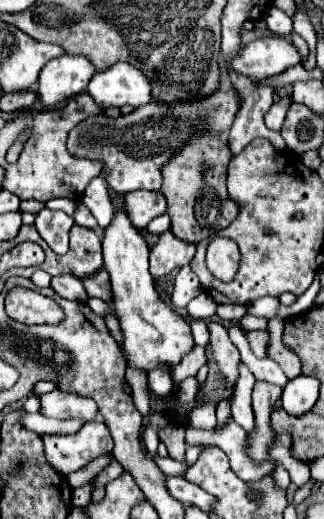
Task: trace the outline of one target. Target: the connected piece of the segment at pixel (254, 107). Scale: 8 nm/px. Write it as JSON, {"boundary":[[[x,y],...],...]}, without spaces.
{"boundary":[[[230,74],[230,80],[232,86],[240,90],[242,98],[242,110],[238,110],[228,136],[228,148],[232,156],[238,156],[244,150],[244,146],[248,146],[258,136],[268,138],[278,150],[284,150],[284,138],[278,132],[268,130],[264,124],[264,114],[272,106],[274,90],[258,86],[258,82],[250,82],[250,78],[238,78],[238,74]]]}

